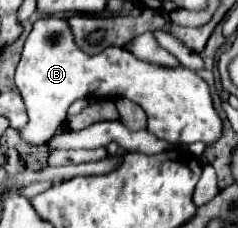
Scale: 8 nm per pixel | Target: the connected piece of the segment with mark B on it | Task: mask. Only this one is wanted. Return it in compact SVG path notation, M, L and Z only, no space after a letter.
M58 16L34 22L16 70L16 86L28 114L28 122L18 128L18 136L32 146L48 142L54 130L64 124L68 106L86 96L94 100L128 98L140 104L148 116L150 134L172 146L188 146L192 142L212 144L222 134L222 122L212 106L208 84L194 70L182 64L172 68L150 64L122 46L108 46L98 54L86 54L76 46L68 20Z

